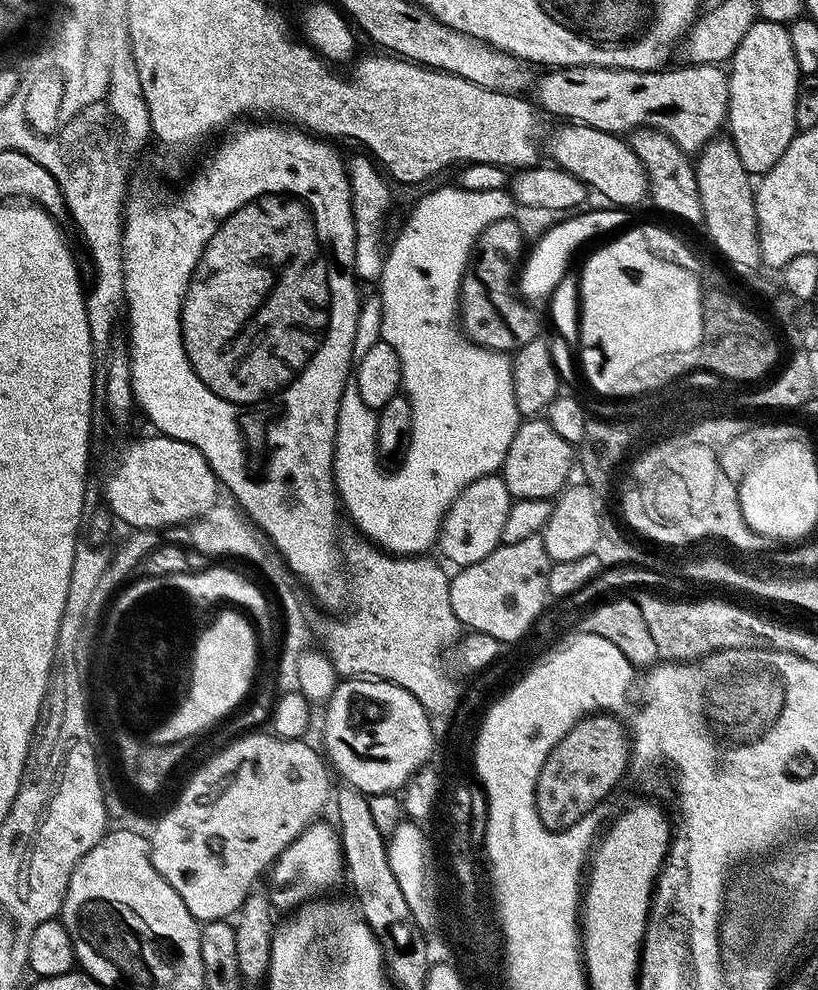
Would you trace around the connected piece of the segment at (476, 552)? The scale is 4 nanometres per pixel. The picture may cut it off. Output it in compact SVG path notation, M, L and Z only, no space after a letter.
M500 474L483 476L467 484L458 498L454 498L450 510L444 516L438 541L441 552L439 555L449 565L456 564L460 568L482 562L482 558L489 556L502 543L502 526L506 526L513 499L503 475Z

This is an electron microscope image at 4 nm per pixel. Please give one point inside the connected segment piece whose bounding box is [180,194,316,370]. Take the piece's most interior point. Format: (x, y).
(237, 269)

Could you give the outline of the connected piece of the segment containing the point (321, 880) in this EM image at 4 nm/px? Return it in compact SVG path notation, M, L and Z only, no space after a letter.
M313 822L305 828L304 833L294 842L290 842L290 846L286 846L286 850L282 850L280 857L274 861L270 868L270 876L272 872L272 880L277 884L276 889L271 889L270 895L272 903L277 909L288 908L287 910L295 910L309 902L315 901L323 892L328 892L340 879L342 881L346 876L346 867L344 861L344 853L341 851L341 839L337 829L332 828L328 824L320 824L321 822Z

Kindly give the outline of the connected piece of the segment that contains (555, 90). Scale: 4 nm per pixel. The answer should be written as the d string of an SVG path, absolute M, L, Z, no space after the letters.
M688 62L684 66L668 66L654 72L598 66L554 68L545 71L545 76L537 82L534 100L545 113L553 112L556 116L564 116L560 118L565 121L588 124L600 131L628 134L638 128L656 128L673 139L684 152L696 154L725 127L728 119L728 72L714 64Z

